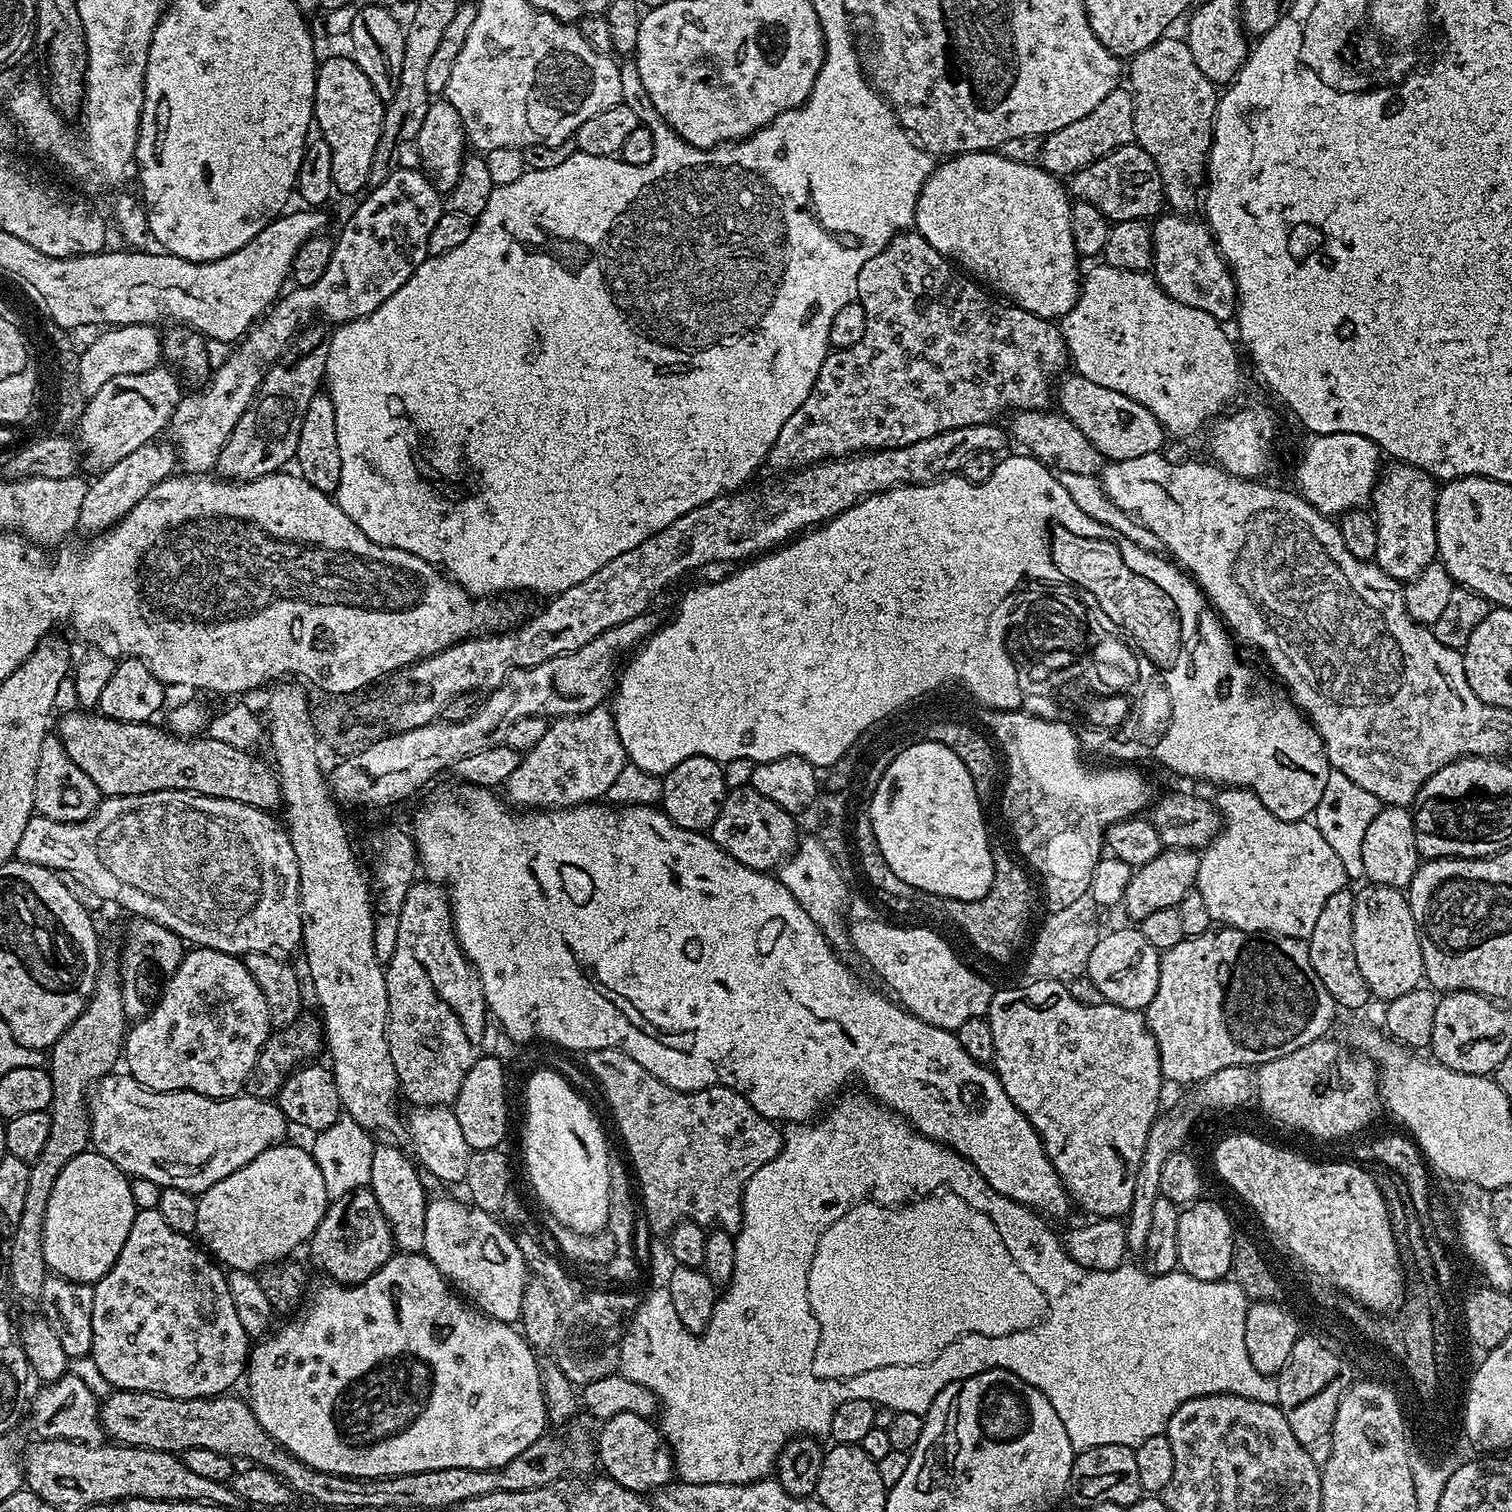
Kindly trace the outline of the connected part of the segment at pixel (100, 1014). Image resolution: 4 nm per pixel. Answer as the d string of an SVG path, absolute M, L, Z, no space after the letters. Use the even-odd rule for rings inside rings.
M101 963L96 973L96 989L84 1013L52 1043L46 1067L52 1073L52 1107L50 1109L50 1135L46 1137L46 1147L42 1154L30 1164L30 1179L26 1189L22 1214L14 1221L12 1241L8 1244L8 1280L20 1296L35 1301L44 1285L44 1277L49 1275L48 1264L42 1250L42 1234L46 1205L50 1203L50 1190L58 1182L58 1174L66 1167L66 1162L78 1154L89 1151L92 1131L88 1121L88 1094L97 1080L109 1075L122 1056L126 1035L126 1013L122 998L120 970L115 963Z

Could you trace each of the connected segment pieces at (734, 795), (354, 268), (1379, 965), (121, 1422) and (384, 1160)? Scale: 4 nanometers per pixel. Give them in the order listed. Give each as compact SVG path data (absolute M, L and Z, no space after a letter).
M752 787L733 788L724 797L718 818L713 822L710 835L712 841L720 848L725 848L732 857L746 866L759 872L779 869L788 859L797 843L797 817L793 813L782 810L778 802L770 802L770 798L762 798L758 790Z
M407 166L397 168L390 174L390 178L386 178L386 182L371 189L363 197L365 200L353 210L352 217L345 222L344 229L340 232L340 237L338 235L335 237L330 266L326 266L326 274L322 274L322 278L318 278L314 286L293 287L292 292L285 291L268 309L263 319L235 345L236 360L228 360L221 366L220 380L209 379L199 390L189 391L192 392L189 396L188 393L181 395L172 415L170 440L178 453L179 463L183 467L185 464L188 467L185 469L189 473L208 474L215 469L216 459L226 438L230 438L238 418L242 418L242 414L252 404L256 391L264 380L264 374L269 372L272 365L288 351L289 344L305 323L303 320L311 312L321 312L326 319L333 320L333 325L336 326L369 316L371 312L378 310L378 306L382 306L382 302L386 302L386 298L390 298L390 294L394 294L408 281L410 274L414 274L414 270L423 260L428 259L430 255L428 238L440 222L442 210L444 211L444 200L423 171L413 168Z
M1373 883L1367 887L1355 893L1354 954L1358 958L1358 970L1362 970L1362 978L1366 978L1366 986L1370 986L1373 997L1387 1002L1421 987L1424 963L1420 932L1408 897L1401 889Z
M116 1390L103 1397L100 1405L100 1425L104 1427L105 1437L130 1448L149 1448L177 1454L183 1454L191 1448L205 1448L236 1462L244 1460L240 1462L278 1474L298 1496L306 1496L318 1504L329 1504L332 1508L349 1510L352 1507L374 1507L381 1503L381 1493L374 1487L373 1481L357 1482L352 1478L331 1476L314 1470L291 1456L281 1444L270 1438L270 1434L266 1434L266 1430L262 1430L258 1418L254 1418L252 1409L248 1407L247 1399L240 1397L239 1400L232 1395L221 1394L202 1400L179 1400L160 1396L156 1392Z
M377 1143L372 1149L370 1187L392 1231L392 1243L400 1252L423 1253L426 1238L426 1206L430 1199L417 1161L396 1144Z

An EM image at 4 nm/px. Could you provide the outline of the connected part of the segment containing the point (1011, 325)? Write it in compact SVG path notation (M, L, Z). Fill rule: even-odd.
M915 230L899 232L882 251L874 254L874 258L870 258L870 262L866 262L866 266L862 266L862 270L858 270L856 300L862 306L862 310L866 310L866 330L862 333L862 339L854 342L854 346L849 348L829 351L828 357L822 362L822 370L818 370L818 378L806 402L802 402L802 406L798 406L798 410L794 410L794 414L786 418L786 423L778 434L778 442L774 442L770 450L767 463L773 464L776 468L784 468L780 470L795 470L803 468L806 464L814 464L818 460L851 456L853 452L873 452L879 448L910 446L914 442L922 442L922 438L930 438L946 430L995 421L997 419L995 416L999 412L1007 413L1009 410L1026 408L1047 409L1051 405L1048 403L1051 400L1053 403L1054 400L1054 381L1065 371L1063 368L1067 369L1070 364L1068 347L1064 335L1060 333L1059 323L1030 314L1025 308L1018 308L1011 302L999 304L998 301L991 300L987 294L989 295L975 279L969 278L963 271L958 270L953 261L938 250L934 250L934 246L930 246L930 242L926 242L926 238L919 232Z

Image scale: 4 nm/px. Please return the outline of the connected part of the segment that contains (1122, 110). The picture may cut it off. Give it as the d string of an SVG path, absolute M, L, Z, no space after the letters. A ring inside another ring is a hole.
M1127 87L1115 88L1086 118L1078 118L1078 122L1070 122L1070 126L1062 126L1062 130L1054 130L1049 136L1039 141L1040 157L1038 163L1051 176L1071 177L1080 168L1089 168L1098 158L1108 156L1114 150L1133 143L1134 134L1134 102L1132 93Z

